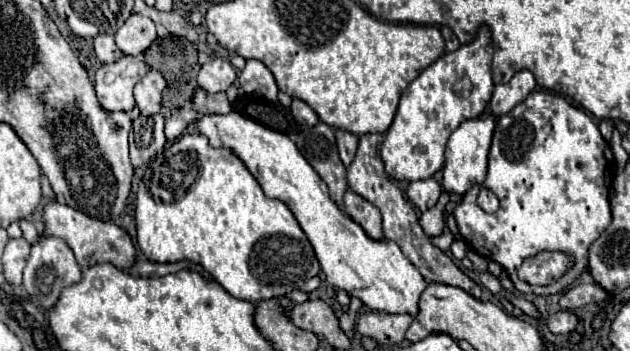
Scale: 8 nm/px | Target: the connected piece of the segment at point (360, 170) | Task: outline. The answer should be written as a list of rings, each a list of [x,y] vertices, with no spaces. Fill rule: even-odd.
[[[362,135],[360,137],[358,153],[356,153],[352,165],[348,167],[348,187],[380,209],[382,223],[384,223],[384,237],[398,243],[402,253],[418,267],[418,271],[424,275],[426,281],[454,285],[454,287],[464,289],[472,297],[480,299],[480,293],[482,293],[480,285],[474,283],[468,275],[464,275],[444,251],[440,251],[436,245],[432,245],[430,237],[422,231],[422,227],[418,223],[418,213],[416,213],[414,205],[404,197],[404,193],[398,189],[398,185],[394,181],[390,181],[388,173],[384,171],[384,161],[380,157],[382,139],[384,139],[384,135]]]

